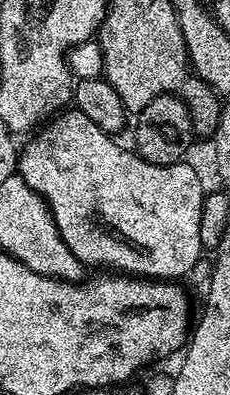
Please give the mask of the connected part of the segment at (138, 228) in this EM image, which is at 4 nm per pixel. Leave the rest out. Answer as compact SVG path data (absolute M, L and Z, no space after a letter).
M76 110L54 115L26 140L29 141L25 148L23 144L19 152L17 172L25 185L38 192L53 209L53 220L63 242L67 242L71 254L75 254L81 264L97 268L93 270L112 270L117 274L166 282L180 281L180 276L187 275L196 266L197 259L203 255L199 218L207 188L201 185L200 174L189 162L149 164L136 151L120 148L110 133L99 130L87 114Z

